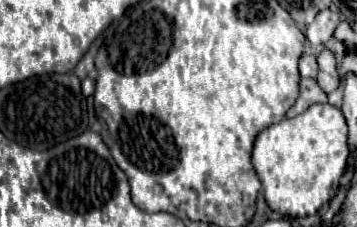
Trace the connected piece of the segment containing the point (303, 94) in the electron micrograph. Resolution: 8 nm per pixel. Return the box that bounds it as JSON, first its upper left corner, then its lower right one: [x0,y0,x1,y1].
[288,79,328,117]

